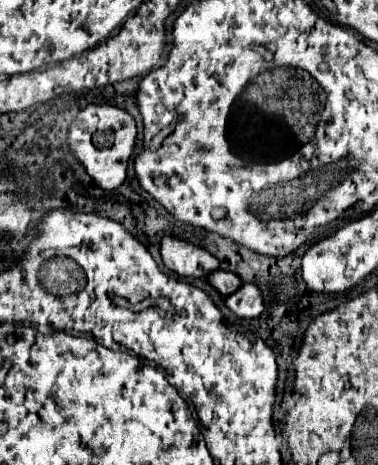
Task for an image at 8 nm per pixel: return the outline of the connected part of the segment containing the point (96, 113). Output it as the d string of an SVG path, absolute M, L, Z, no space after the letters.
M89 105L85 107L69 129L69 147L73 155L83 163L87 173L101 189L117 189L127 177L129 157L135 149L137 125L133 117L113 105Z

